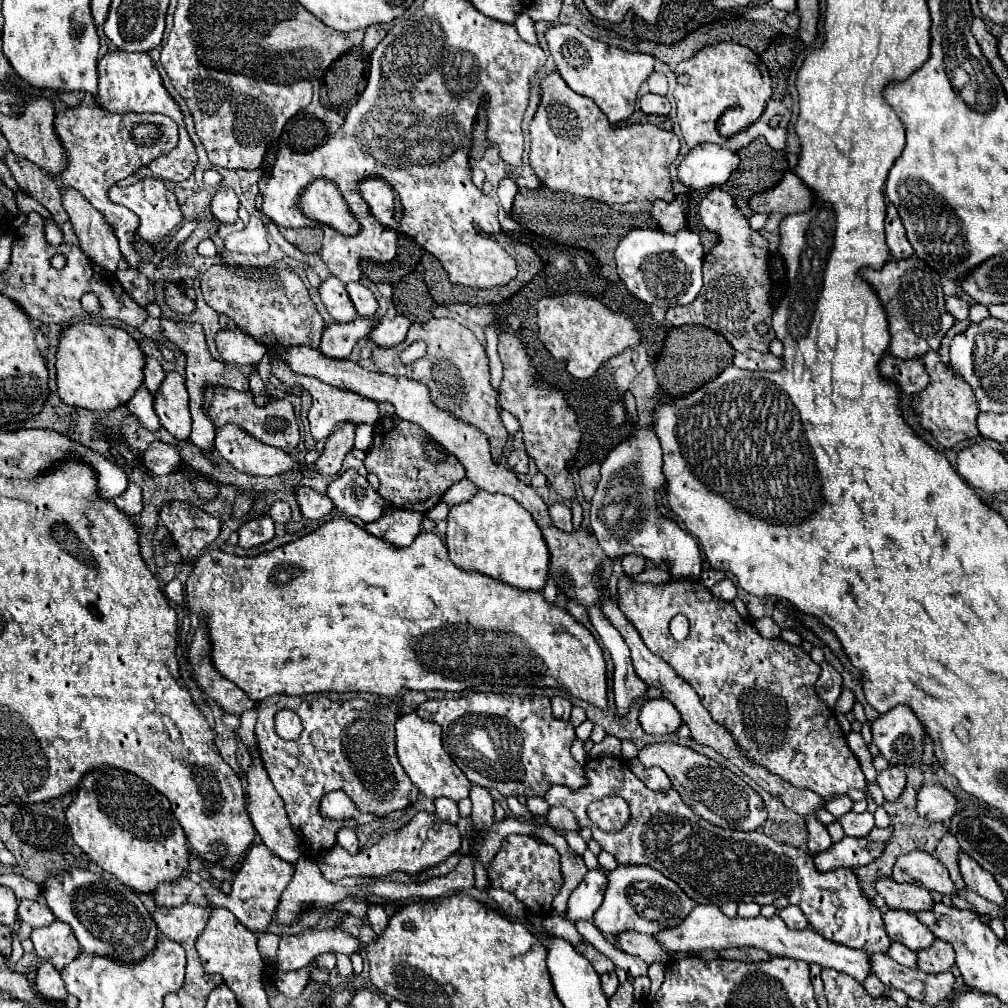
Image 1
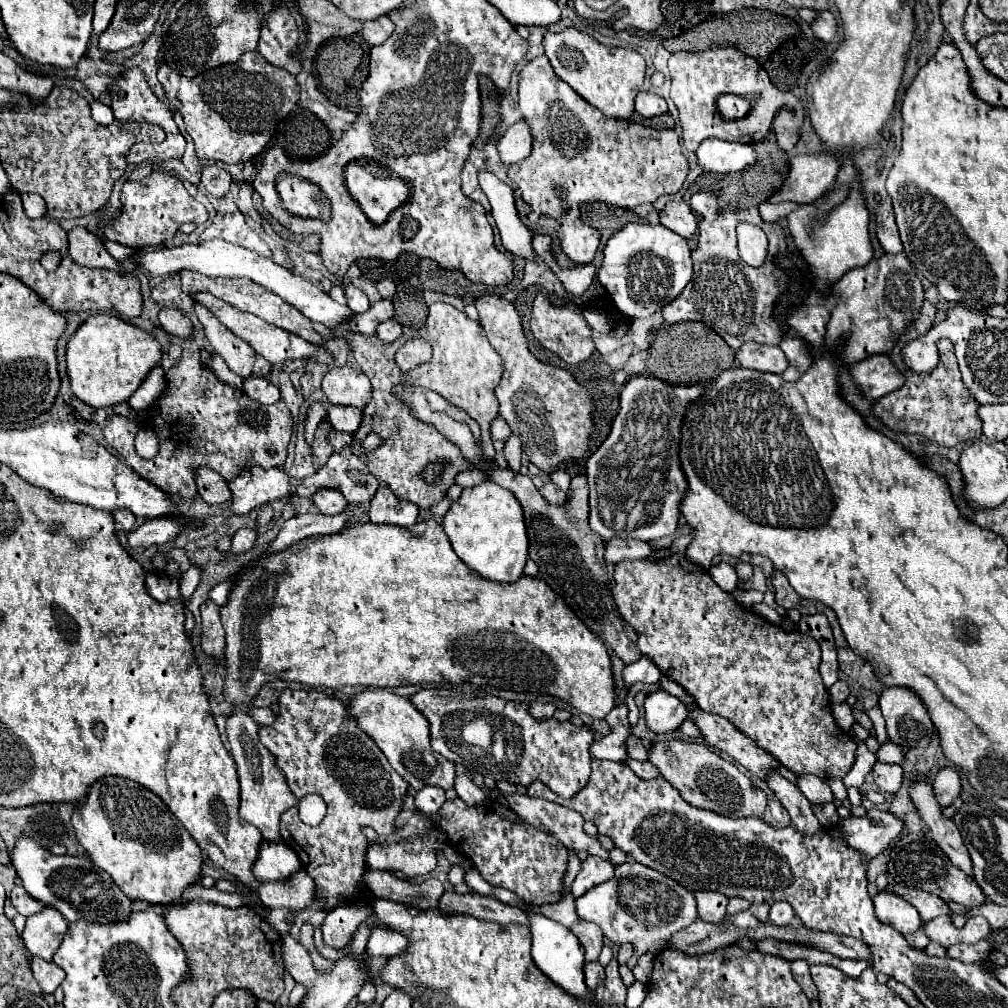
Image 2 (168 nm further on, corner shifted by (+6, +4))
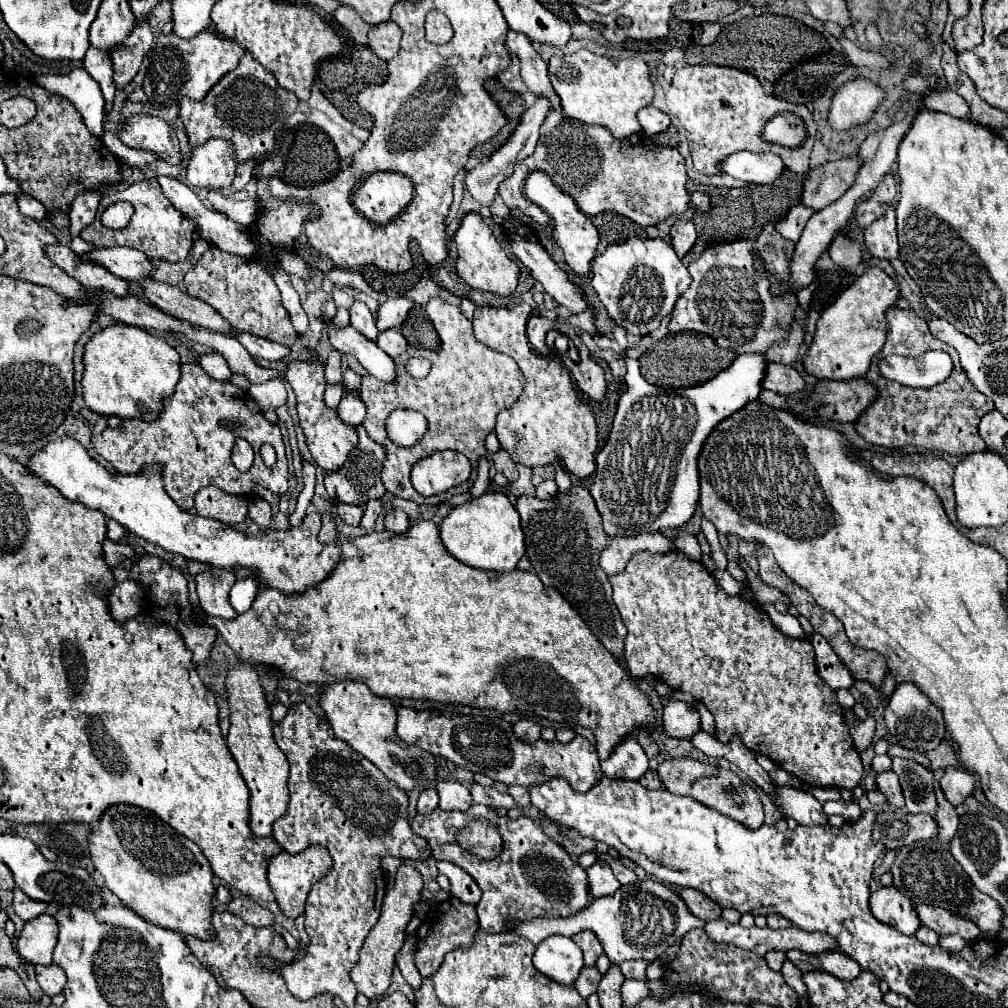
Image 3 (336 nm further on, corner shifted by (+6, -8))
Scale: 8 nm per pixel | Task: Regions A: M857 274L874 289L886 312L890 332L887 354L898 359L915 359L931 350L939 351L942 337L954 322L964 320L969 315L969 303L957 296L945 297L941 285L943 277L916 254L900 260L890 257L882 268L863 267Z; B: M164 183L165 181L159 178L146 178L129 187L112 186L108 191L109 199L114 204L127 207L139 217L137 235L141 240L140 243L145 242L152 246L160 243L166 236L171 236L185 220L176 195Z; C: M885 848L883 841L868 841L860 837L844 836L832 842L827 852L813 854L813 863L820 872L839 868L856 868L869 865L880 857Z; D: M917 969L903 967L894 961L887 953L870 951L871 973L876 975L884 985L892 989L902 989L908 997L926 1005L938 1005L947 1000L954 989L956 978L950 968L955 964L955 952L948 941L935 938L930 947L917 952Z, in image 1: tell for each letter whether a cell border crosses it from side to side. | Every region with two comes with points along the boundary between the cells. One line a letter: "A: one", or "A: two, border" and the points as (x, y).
A: two, border (945, 297), (944, 307), (955, 320)
B: one
C: one
D: two, border (917, 969), (921, 968), (929, 972), (948, 970)

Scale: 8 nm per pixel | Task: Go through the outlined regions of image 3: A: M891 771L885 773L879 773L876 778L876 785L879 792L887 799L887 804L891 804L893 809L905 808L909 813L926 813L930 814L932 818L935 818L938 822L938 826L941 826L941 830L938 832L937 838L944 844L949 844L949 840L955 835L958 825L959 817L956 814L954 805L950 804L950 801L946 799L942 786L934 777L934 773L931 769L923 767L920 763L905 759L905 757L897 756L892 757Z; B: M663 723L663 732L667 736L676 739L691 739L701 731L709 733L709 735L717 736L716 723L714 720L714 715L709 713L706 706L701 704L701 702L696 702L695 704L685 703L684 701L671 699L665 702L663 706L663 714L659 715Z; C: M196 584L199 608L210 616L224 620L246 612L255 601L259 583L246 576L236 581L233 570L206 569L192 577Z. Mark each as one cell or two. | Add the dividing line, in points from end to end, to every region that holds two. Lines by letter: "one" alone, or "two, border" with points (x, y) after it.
A: two, border (892, 770), (898, 778), (905, 807)
B: two, border (695, 704), (694, 706), (699, 713), (700, 728), (702, 730)
C: two, border (236, 581), (229, 590), (228, 602), (238, 613)

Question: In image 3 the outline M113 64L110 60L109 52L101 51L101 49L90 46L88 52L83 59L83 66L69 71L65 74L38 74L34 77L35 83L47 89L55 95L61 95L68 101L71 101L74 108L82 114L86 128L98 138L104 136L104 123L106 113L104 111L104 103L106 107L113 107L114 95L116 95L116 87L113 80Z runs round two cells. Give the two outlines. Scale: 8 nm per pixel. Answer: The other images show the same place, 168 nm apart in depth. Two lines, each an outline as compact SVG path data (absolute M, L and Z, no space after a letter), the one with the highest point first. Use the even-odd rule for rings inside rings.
M90 46L83 59L82 68L88 71L90 76L100 85L106 107L113 107L112 103L114 103L114 95L116 95L117 90L114 85L113 64L109 52Z
M76 68L65 74L38 74L35 83L55 95L71 101L74 108L82 114L86 128L98 138L104 136L104 94L98 82L84 68Z

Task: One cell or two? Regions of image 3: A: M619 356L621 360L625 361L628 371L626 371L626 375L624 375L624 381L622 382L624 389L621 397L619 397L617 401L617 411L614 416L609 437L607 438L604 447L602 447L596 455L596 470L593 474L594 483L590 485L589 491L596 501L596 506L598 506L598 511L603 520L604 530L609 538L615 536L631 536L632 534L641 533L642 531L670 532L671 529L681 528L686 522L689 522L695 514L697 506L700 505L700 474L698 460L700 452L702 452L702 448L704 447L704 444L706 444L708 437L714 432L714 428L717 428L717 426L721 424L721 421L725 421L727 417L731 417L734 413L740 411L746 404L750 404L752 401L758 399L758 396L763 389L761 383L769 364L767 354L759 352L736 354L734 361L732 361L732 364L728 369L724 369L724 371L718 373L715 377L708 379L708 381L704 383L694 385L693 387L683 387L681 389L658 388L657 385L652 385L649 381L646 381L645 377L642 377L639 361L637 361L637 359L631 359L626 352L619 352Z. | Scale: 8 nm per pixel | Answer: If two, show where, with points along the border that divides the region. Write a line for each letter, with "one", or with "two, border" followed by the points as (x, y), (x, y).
A: one

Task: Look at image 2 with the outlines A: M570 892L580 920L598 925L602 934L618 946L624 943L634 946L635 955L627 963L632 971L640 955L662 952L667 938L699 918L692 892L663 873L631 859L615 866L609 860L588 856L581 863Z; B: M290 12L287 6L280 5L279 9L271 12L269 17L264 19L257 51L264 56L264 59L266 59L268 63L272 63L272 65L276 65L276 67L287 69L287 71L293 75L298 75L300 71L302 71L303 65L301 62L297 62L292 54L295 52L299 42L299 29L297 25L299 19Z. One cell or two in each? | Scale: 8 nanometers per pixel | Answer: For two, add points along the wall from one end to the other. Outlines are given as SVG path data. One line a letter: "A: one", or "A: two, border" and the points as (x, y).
A: two, border (615, 866), (611, 877), (604, 882), (596, 884), (582, 896), (575, 899)
B: one

